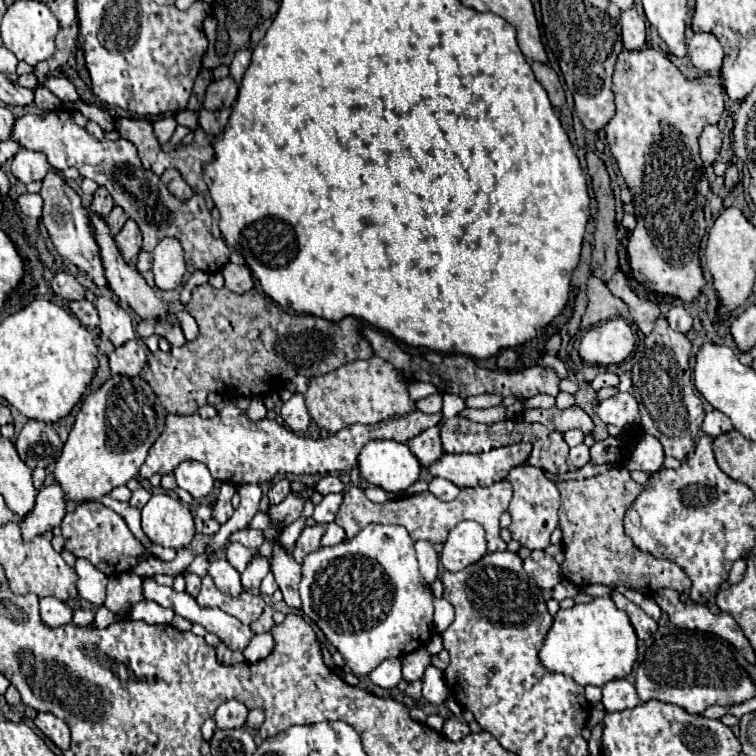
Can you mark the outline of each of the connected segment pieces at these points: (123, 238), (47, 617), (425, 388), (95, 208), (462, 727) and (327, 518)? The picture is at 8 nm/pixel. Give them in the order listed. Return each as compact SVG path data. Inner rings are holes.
M128 220L124 224L124 228L114 236L114 242L116 242L116 248L120 250L122 258L126 260L126 264L136 266L136 258L142 248L142 240L140 240L140 230L136 228L134 220Z
M42 598L40 600L40 616L42 616L42 622L50 628L58 628L58 626L64 626L72 620L72 608L56 598Z
M412 382L412 384L408 386L408 392L410 392L410 398L412 398L414 402L418 402L418 400L422 400L424 396L436 394L438 390L436 390L432 384L428 384L428 382Z
M98 188L96 192L94 192L94 198L92 198L92 204L90 204L90 210L94 212L94 214L98 214L100 218L106 218L108 216L108 212L112 210L112 198L108 196L108 192L104 190L104 188Z
M450 718L450 720L446 720L442 734L446 738L450 738L450 740L456 742L456 740L462 740L464 736L468 736L470 734L470 728L468 728L466 722L458 722L456 718Z
M328 494L328 496L324 496L322 502L316 504L312 518L314 518L318 524L334 522L336 512L338 512L338 508L340 508L340 500L342 500L342 494Z

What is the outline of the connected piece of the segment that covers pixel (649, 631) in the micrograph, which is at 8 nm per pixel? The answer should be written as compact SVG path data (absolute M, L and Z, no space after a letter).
M614 592L614 594L612 594L612 600L616 602L618 608L622 608L622 610L628 612L628 616L630 616L630 620L632 620L632 624L634 624L636 634L638 634L640 640L648 640L648 638L658 630L658 622L652 620L640 606L636 606L634 602L630 602L630 600L628 600L626 596L622 596L620 592Z

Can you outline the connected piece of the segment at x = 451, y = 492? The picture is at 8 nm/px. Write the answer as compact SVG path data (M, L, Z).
M434 478L434 480L430 482L430 492L432 492L436 498L448 502L448 500L454 500L454 498L460 494L460 488L458 488L456 484L452 484L450 480Z

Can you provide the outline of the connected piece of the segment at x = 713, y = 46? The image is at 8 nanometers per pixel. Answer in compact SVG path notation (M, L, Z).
M700 32L692 36L692 40L688 42L688 54L692 64L704 72L718 72L724 58L724 50L718 38L708 32Z

